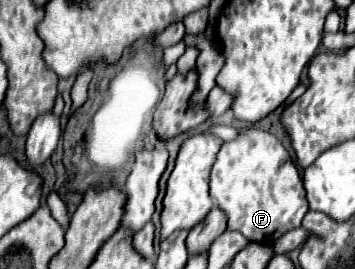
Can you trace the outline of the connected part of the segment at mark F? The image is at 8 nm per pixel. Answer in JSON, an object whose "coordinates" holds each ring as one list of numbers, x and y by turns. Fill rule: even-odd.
{"coordinates":[[251,125,241,127,233,141,221,145,211,169,211,197,227,215,227,229,265,245,271,245,285,231,299,227,309,211,303,181,287,149,275,135]]}

